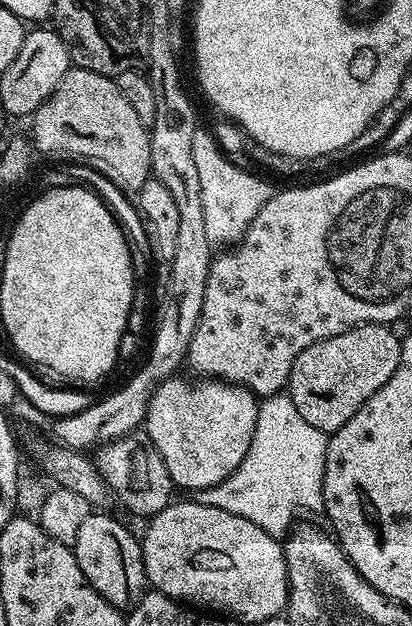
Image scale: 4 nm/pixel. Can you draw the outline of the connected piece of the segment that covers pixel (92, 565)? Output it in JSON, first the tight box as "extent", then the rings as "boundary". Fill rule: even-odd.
{"extent":[74,512,146,608],"boundary":[[[90,512],[78,528],[74,553],[86,580],[117,608],[131,608],[146,593],[144,557],[140,551],[141,539],[136,538],[108,512]]]}

